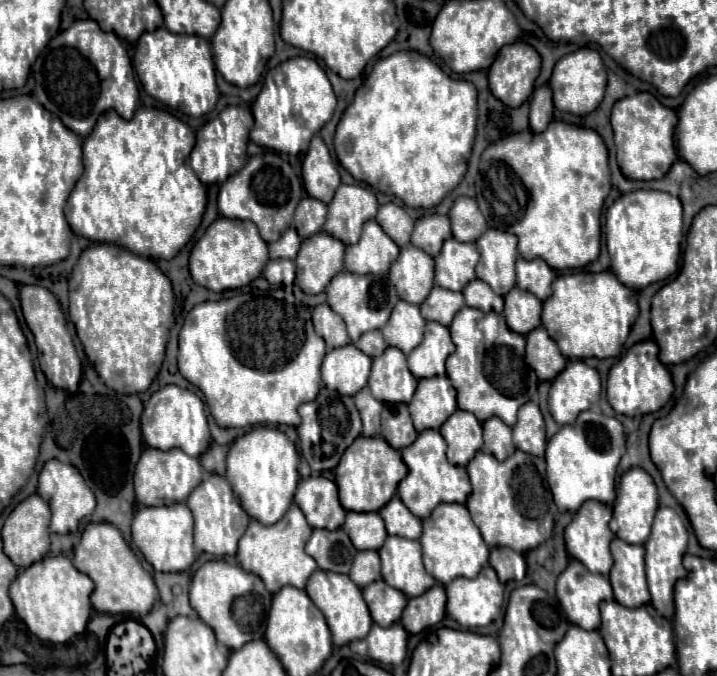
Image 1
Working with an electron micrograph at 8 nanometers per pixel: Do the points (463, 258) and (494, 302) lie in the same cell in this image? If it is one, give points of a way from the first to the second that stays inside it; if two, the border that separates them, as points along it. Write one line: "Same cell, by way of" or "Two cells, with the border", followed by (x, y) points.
Two cells, with the border (462, 292), (470, 281), (477, 279)

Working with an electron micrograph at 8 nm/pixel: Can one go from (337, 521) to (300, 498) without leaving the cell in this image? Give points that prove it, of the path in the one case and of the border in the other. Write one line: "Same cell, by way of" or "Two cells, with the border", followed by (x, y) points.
Same cell, by way of (327, 492), (313, 484)

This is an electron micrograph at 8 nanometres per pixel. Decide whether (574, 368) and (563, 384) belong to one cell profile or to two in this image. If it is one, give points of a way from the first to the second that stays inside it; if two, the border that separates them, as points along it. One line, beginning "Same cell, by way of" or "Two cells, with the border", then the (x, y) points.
Same cell, by way of (567, 377)

